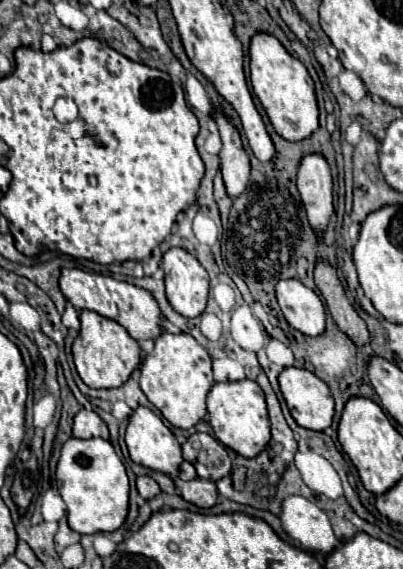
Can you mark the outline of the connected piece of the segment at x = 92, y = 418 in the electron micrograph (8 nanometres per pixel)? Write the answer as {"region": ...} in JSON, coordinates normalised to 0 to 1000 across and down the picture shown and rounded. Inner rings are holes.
{"region":[[[201,717],[186,731],[186,742],[181,742],[181,766],[186,770],[270,770],[270,756],[266,756],[266,745],[246,735],[241,724],[231,721],[211,721]]]}

